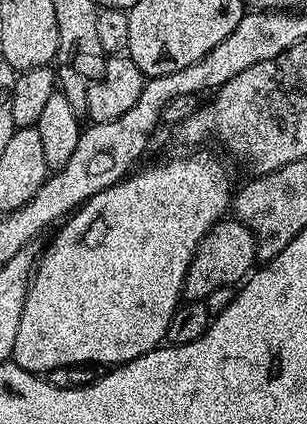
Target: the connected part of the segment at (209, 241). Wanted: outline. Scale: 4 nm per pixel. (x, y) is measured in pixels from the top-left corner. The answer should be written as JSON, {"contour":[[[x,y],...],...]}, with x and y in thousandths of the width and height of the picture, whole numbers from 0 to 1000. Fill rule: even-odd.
{"contour":[[[733,512],[668,550],[629,597],[619,634],[599,656],[596,703],[612,710],[664,710],[684,691],[697,691],[697,682],[765,679],[785,663],[805,660],[837,627],[834,618],[834,571],[814,540],[801,540],[801,531],[788,531],[765,512]]]}

